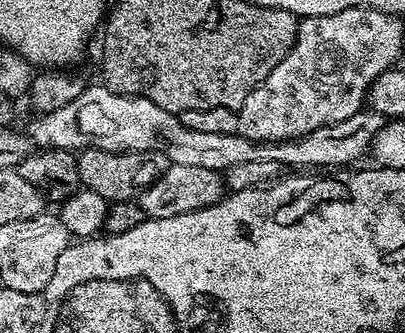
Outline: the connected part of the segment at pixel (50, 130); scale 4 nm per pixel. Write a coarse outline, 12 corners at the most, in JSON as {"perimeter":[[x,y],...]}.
{"perimeter":[[105,84],[31,117],[52,150],[160,152],[224,172],[346,166],[384,124],[369,108],[287,142],[195,132]]}

